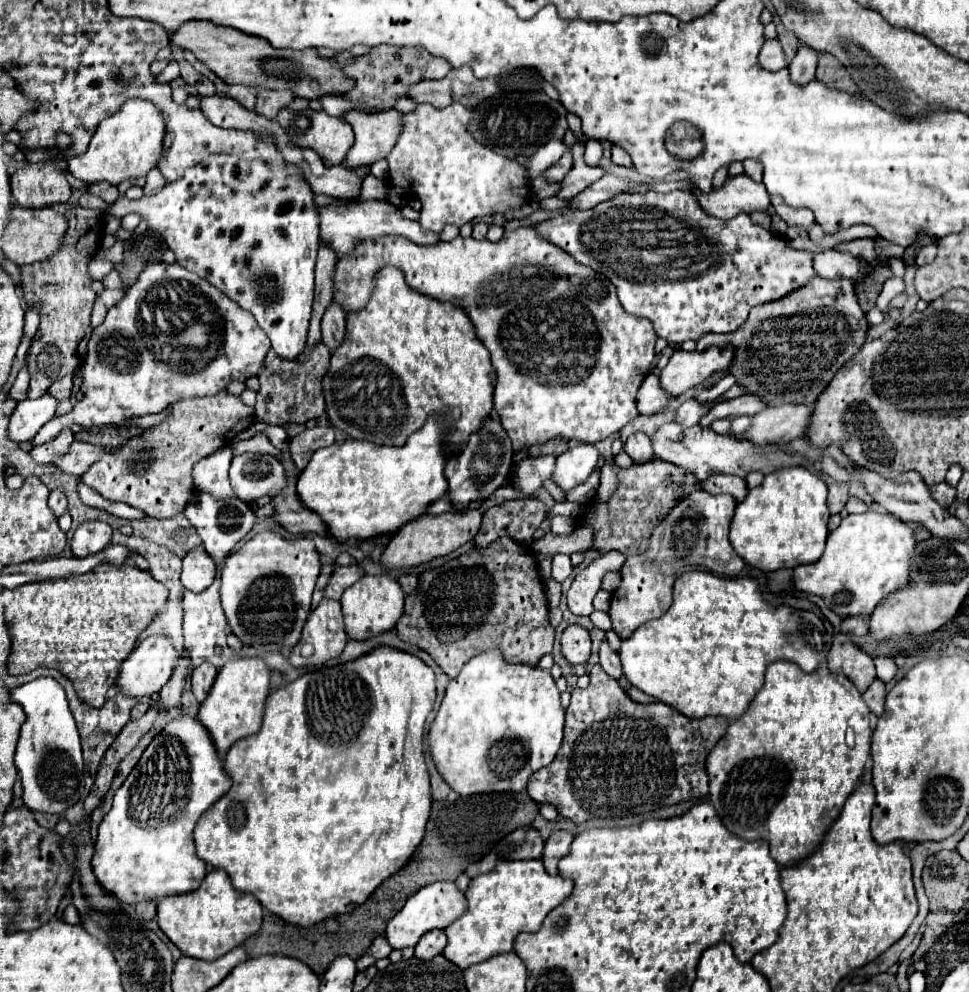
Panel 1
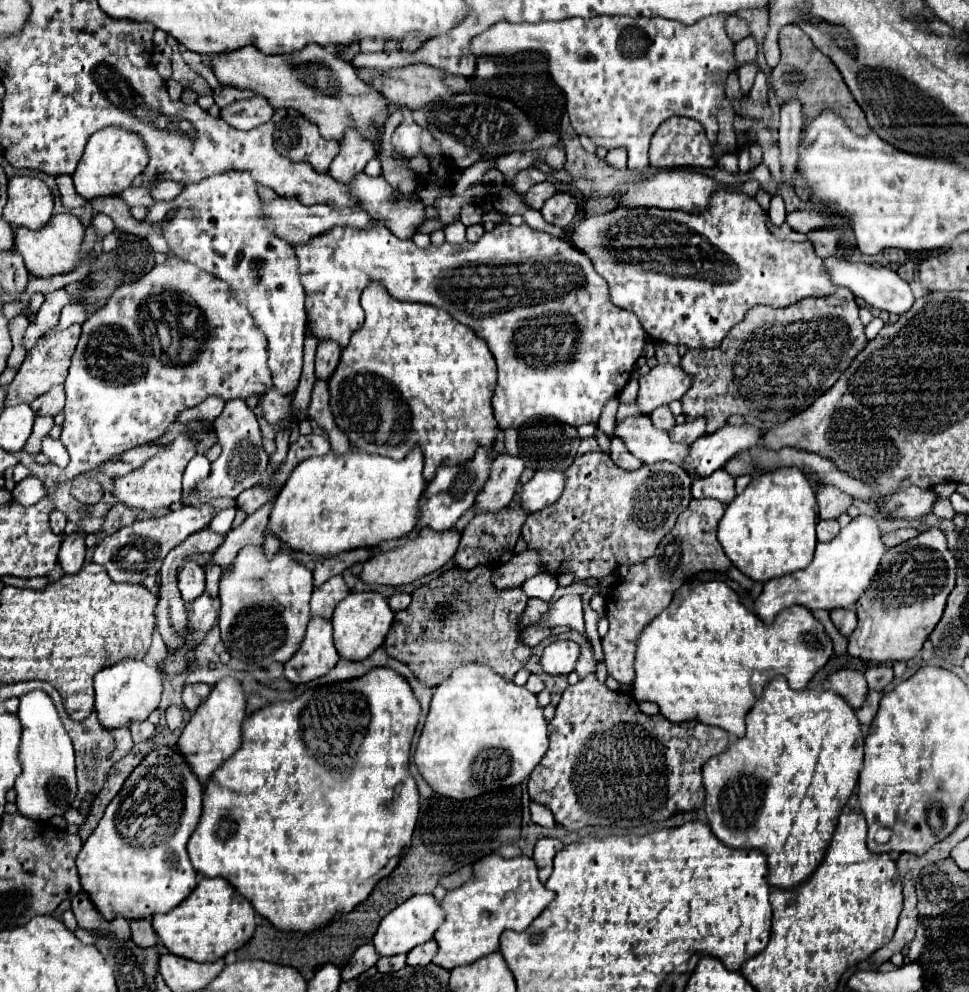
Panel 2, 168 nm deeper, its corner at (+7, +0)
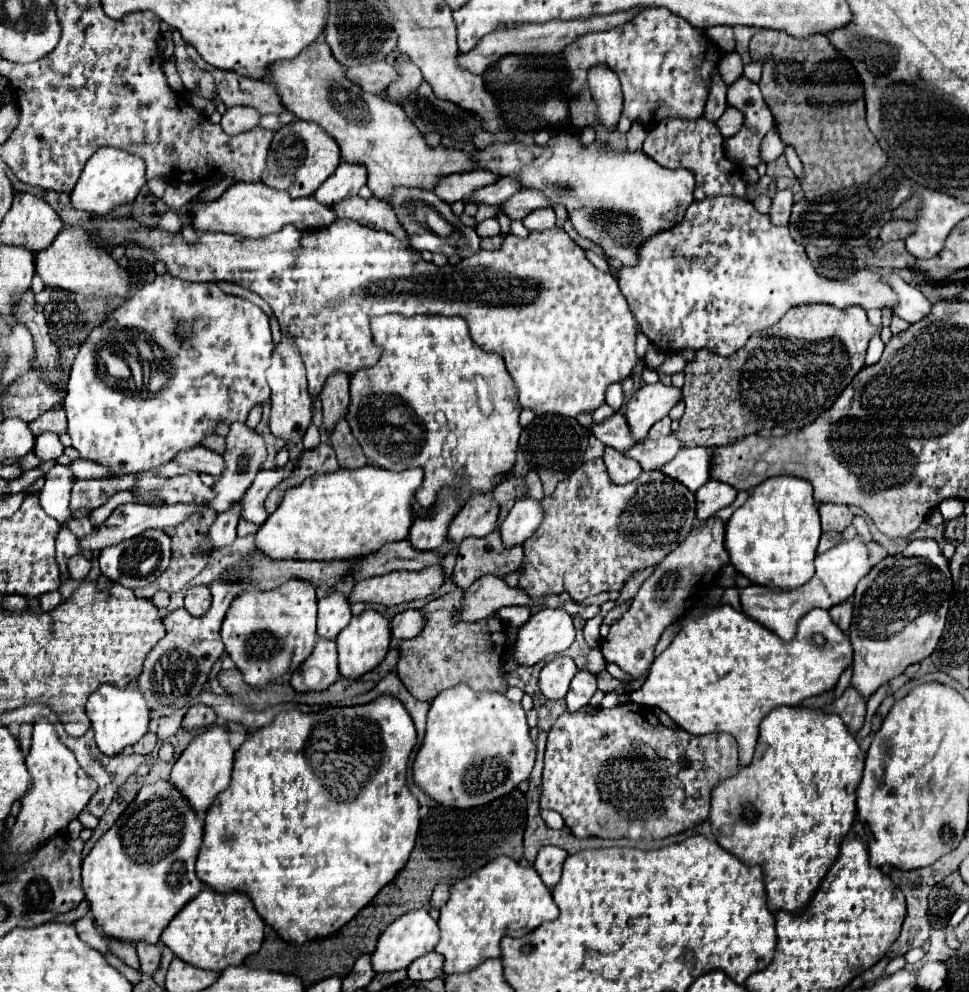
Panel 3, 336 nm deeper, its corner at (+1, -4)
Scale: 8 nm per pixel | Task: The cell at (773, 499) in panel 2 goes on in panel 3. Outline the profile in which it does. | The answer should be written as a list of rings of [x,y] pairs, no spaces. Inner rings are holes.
[[[770,477],[758,487],[752,489],[746,503],[732,513],[726,523],[726,551],[730,555],[730,563],[748,577],[756,585],[770,585],[780,589],[796,589],[804,585],[815,573],[814,559],[816,547],[820,539],[820,515],[818,505],[812,497],[812,487],[806,479],[800,477]]]

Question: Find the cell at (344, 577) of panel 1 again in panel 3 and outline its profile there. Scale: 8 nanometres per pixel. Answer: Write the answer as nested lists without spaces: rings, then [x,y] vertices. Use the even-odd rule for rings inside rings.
[[[332,591],[318,601],[318,635],[336,639],[336,635],[350,623],[350,617],[348,599],[340,591]]]

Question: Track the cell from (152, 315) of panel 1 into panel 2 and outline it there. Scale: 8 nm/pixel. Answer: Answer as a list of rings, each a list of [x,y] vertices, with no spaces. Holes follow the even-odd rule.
[[[168,257],[168,263],[156,265],[140,281],[120,285],[108,303],[84,321],[64,381],[66,407],[60,441],[70,453],[70,465],[56,479],[52,489],[44,487],[35,476],[23,479],[12,491],[13,499],[22,505],[38,503],[50,491],[64,487],[78,473],[88,473],[138,445],[154,443],[184,409],[196,407],[206,397],[220,397],[224,401],[246,399],[250,395],[262,397],[270,387],[272,379],[266,369],[266,339],[254,325],[248,309],[232,295],[232,289],[224,281],[200,271],[188,261]]]

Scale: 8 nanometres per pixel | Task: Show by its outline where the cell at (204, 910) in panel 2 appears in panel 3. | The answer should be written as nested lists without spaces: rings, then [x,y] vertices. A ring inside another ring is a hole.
[[[204,889],[198,893],[162,931],[160,941],[174,951],[182,961],[200,969],[224,971],[230,965],[240,965],[248,955],[256,953],[264,939],[264,921],[254,911],[250,897],[242,891],[218,893]]]

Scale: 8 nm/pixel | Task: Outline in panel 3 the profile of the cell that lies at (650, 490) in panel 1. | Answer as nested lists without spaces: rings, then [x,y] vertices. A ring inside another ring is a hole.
[[[592,459],[592,461],[586,461],[578,471],[574,471],[568,479],[560,481],[556,491],[550,495],[550,497],[544,497],[544,521],[542,525],[538,527],[538,531],[524,541],[524,563],[522,563],[522,579],[520,579],[520,587],[526,589],[526,593],[530,597],[540,597],[544,593],[562,593],[562,591],[568,591],[572,595],[574,601],[584,601],[586,597],[590,595],[596,595],[600,591],[620,591],[622,589],[622,583],[634,573],[634,571],[642,571],[646,567],[652,567],[652,565],[658,565],[670,551],[674,551],[674,547],[678,547],[678,543],[682,543],[682,539],[690,533],[694,521],[696,521],[696,497],[694,493],[682,485],[680,481],[668,477],[668,475],[662,475],[662,471],[644,471],[640,473],[638,479],[630,481],[630,483],[624,483],[624,485],[618,485],[610,479],[606,467],[604,467],[604,461],[602,459]]]

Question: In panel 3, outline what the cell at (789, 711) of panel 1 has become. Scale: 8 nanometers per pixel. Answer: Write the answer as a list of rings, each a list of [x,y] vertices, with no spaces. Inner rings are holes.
[[[782,705],[760,723],[760,737],[750,765],[740,765],[736,775],[722,779],[712,789],[710,825],[722,849],[746,865],[760,865],[772,911],[802,911],[834,865],[840,843],[856,817],[856,787],[864,771],[864,751],[856,735],[836,713]]]

